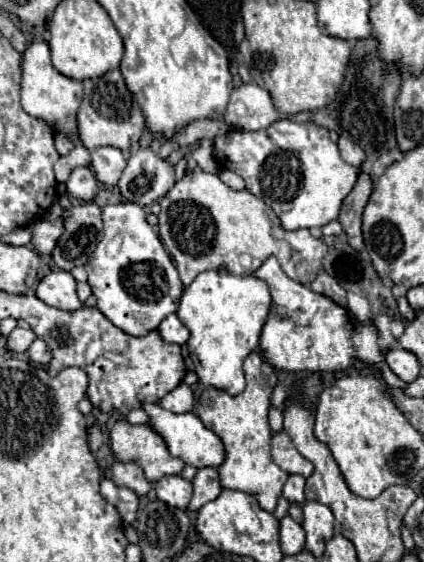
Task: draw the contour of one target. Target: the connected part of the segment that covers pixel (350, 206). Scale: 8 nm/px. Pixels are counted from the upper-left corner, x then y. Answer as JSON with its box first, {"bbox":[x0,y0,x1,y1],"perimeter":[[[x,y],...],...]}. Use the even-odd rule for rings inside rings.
{"bbox":[339,173,373,251],"perimeter":[[[361,173],[353,191],[345,197],[345,201],[341,205],[341,213],[339,213],[339,223],[349,237],[349,245],[355,247],[357,251],[363,249],[361,215],[363,215],[363,209],[365,209],[369,197],[371,197],[371,191],[373,191],[371,177],[367,173]]]}

